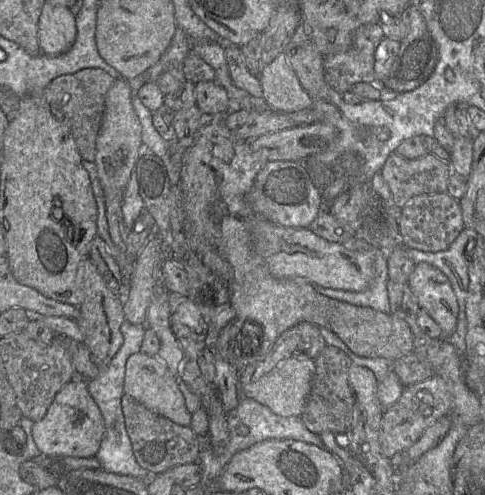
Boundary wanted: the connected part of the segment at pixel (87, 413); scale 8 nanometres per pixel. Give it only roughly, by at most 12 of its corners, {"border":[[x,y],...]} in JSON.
{"border":[[82,378],[32,429],[48,457],[96,457],[103,416]]}

